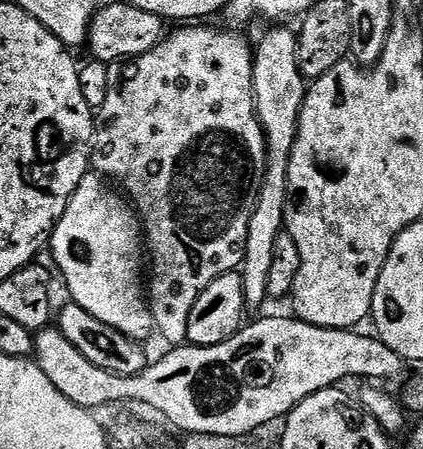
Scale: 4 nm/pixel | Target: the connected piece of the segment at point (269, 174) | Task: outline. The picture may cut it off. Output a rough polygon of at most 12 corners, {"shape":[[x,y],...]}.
{"shape":[[297,33],[255,45],[252,97],[268,151],[239,269],[245,309],[269,299],[306,81]]}

